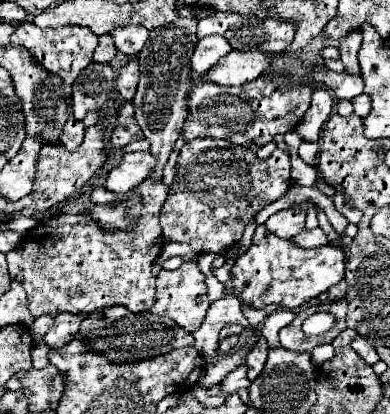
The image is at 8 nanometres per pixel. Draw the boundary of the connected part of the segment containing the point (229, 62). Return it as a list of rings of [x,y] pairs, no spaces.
[[[231,50],[217,62],[213,72],[205,72],[205,80],[219,86],[237,86],[255,80],[269,64],[273,54],[267,54],[267,60],[253,60],[253,52]]]

